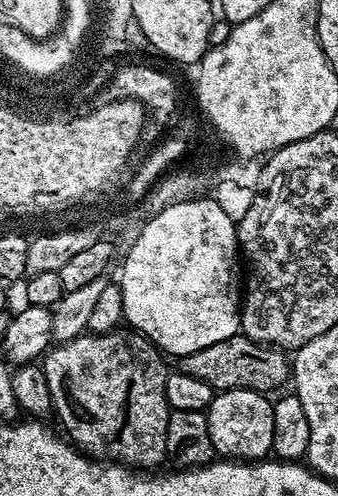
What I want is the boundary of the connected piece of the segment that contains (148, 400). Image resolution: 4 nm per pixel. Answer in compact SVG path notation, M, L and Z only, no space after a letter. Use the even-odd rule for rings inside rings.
M135 331L120 332L85 332L72 341L49 348L44 354L42 364L46 383L50 383L54 417L60 420L67 440L74 443L81 453L98 461L127 465L137 471L156 471L168 457L166 433L170 410L166 399L166 379L170 369L164 366L161 350L147 337Z

